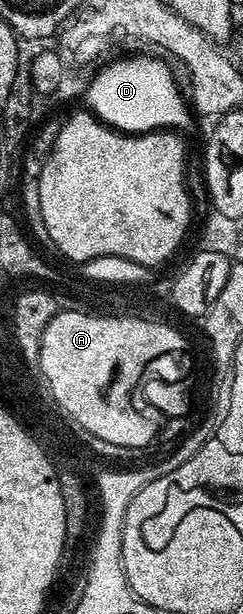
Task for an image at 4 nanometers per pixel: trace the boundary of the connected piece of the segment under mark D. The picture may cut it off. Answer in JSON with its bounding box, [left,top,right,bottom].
[84,54,195,134]

